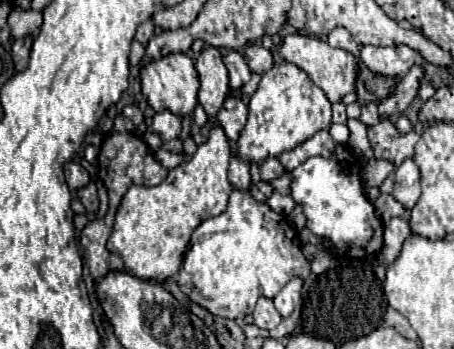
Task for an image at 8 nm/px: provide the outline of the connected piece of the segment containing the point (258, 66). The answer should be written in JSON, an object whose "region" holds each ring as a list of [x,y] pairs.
{"region":[[[260,44],[248,46],[248,48],[244,50],[244,58],[246,58],[250,70],[256,72],[256,74],[264,74],[264,72],[270,70],[272,64],[274,64],[274,62],[272,62],[272,52],[266,50],[266,48],[262,48]]]}

